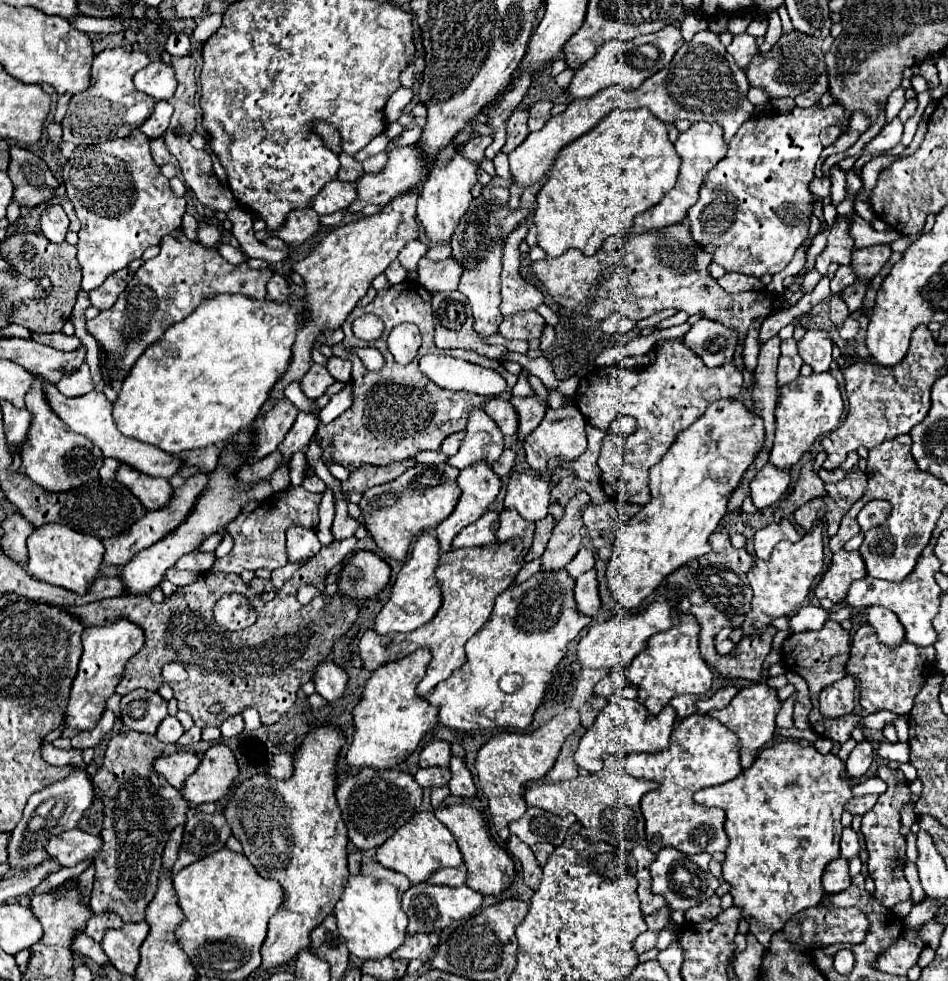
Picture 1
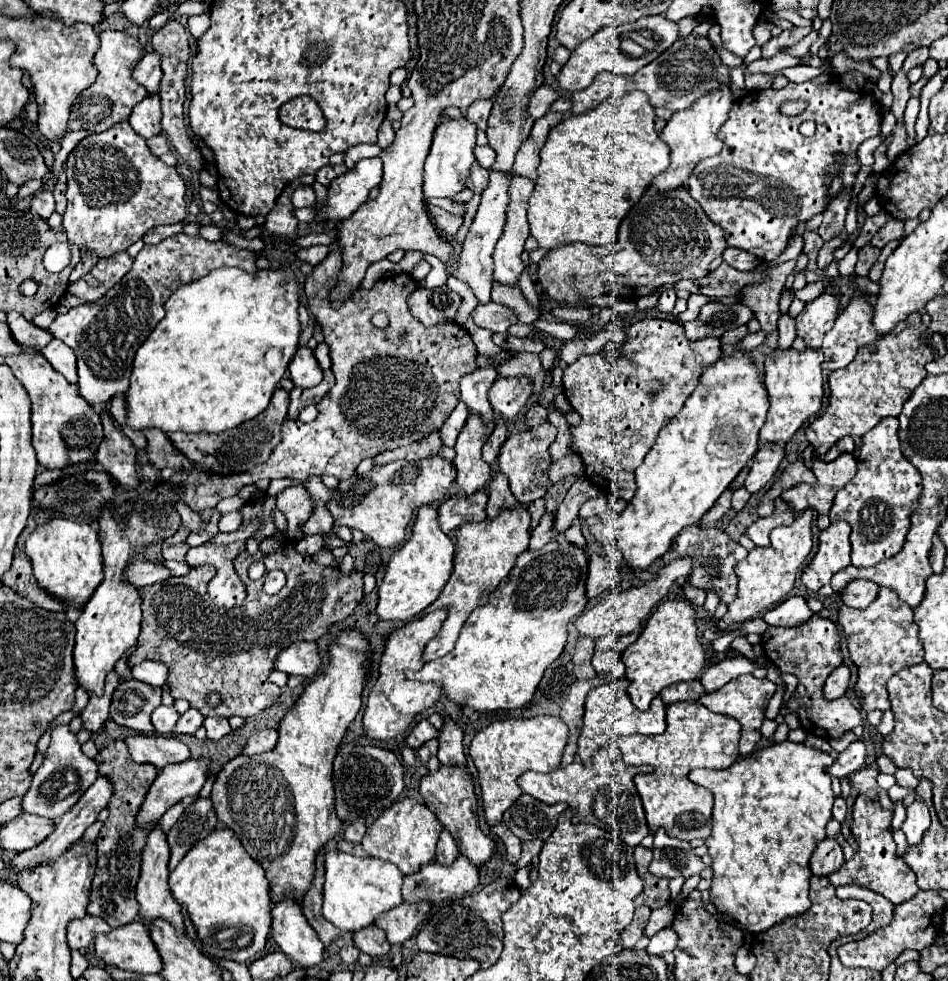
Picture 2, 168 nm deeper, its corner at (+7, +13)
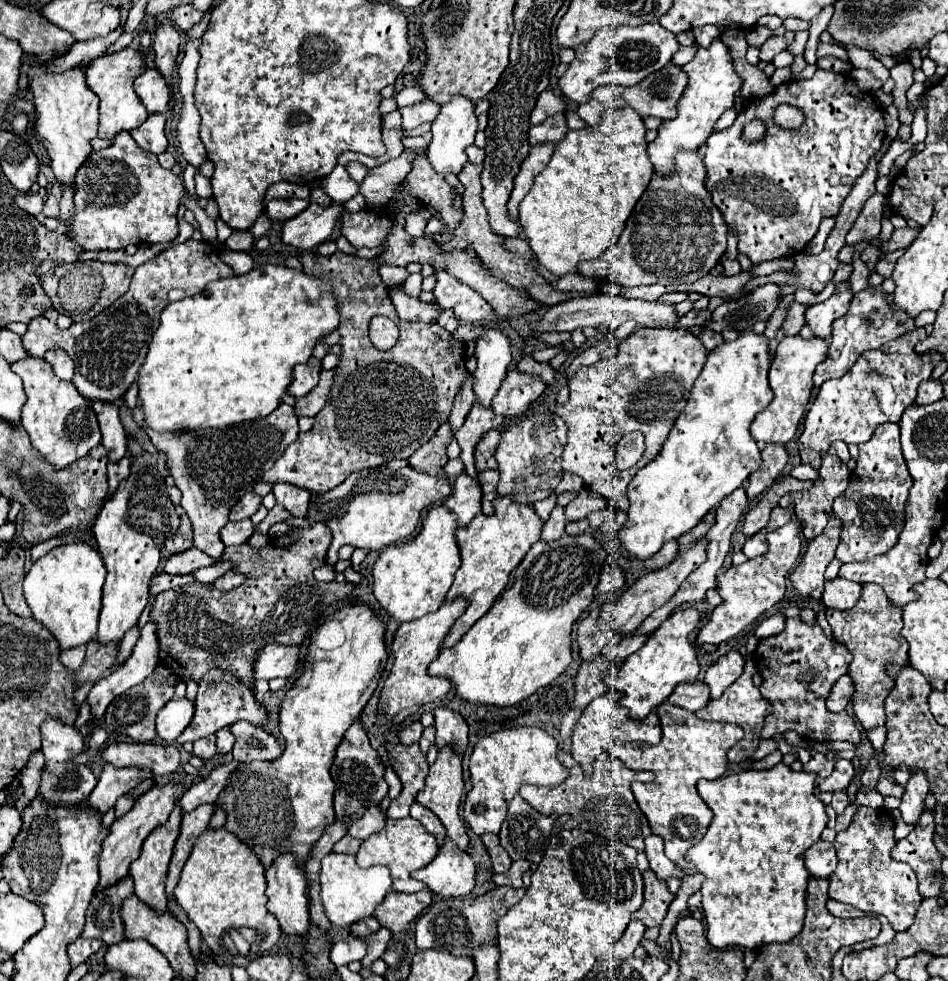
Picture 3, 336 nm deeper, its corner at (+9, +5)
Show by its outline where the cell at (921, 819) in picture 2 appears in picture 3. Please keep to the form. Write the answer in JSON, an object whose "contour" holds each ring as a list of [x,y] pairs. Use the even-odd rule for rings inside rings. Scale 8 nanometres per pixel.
{"contour":[[[916,771],[910,775],[906,787],[904,787],[904,795],[902,795],[902,805],[900,805],[900,813],[902,819],[906,823],[916,825],[920,815],[924,813],[924,799],[930,791],[930,783],[924,771]]]}

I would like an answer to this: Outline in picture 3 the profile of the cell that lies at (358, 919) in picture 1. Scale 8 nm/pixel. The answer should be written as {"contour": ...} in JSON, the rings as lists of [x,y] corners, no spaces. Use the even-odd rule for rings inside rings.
{"contour":[[[330,853],[322,859],[320,883],[322,883],[322,901],[326,915],[338,927],[348,927],[364,917],[370,917],[376,905],[380,905],[386,893],[392,889],[392,879],[386,867],[376,865],[362,869],[358,867],[356,857],[348,853]]]}

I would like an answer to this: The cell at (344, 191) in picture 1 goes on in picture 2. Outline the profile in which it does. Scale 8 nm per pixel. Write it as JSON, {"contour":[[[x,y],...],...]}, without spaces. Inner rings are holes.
{"contour":[[[300,185],[292,193],[292,203],[296,207],[314,207],[316,205],[316,193],[312,185]]]}

